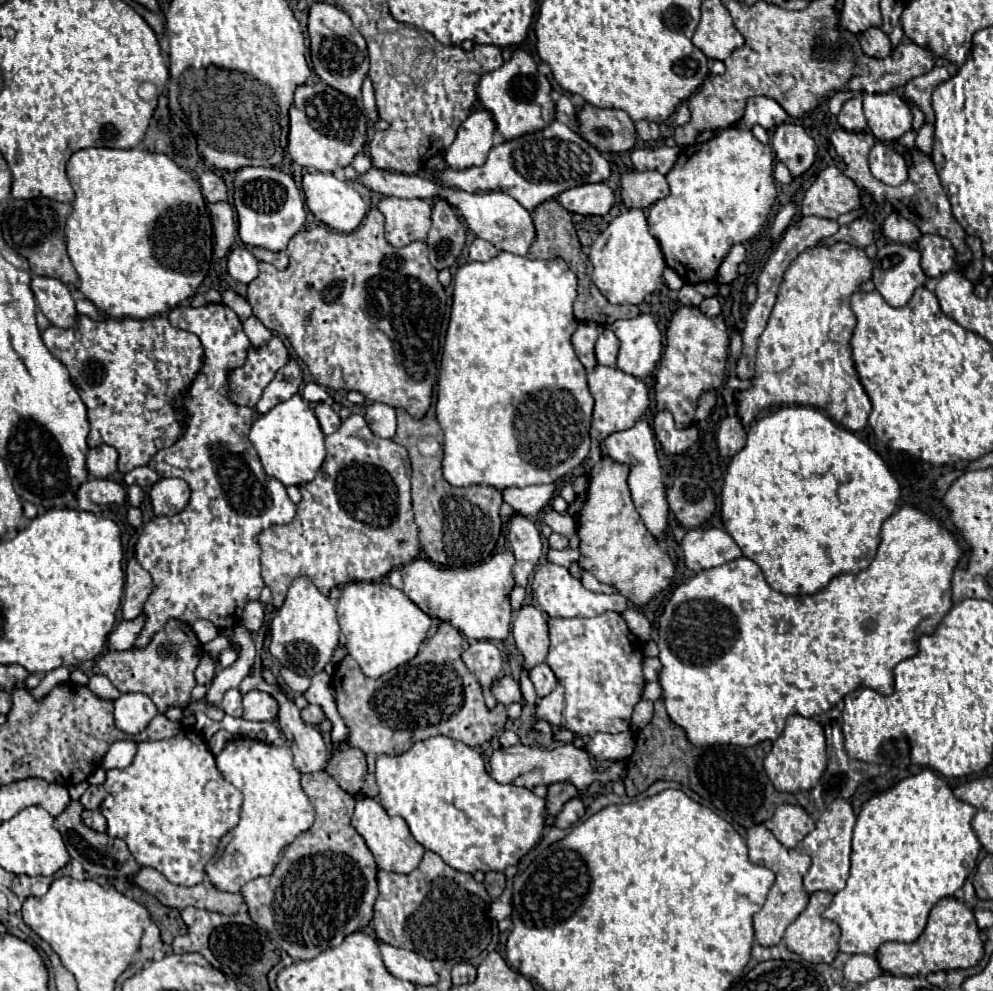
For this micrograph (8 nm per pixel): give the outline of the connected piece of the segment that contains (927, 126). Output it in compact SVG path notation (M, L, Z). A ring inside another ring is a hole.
M924 123L916 136L915 147L918 150L921 150L921 152L931 154L933 139L934 139L934 125L930 123Z

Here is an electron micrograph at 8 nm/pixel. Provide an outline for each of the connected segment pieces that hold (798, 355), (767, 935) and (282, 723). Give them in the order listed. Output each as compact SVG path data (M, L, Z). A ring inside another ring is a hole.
M845 242L807 249L789 264L767 328L759 338L751 386L757 400L755 412L779 404L813 406L853 432L865 428L871 400L853 362L851 336L855 314L849 308L849 300L857 286L871 278L871 270L873 262L865 250Z
M763 824L749 828L747 846L749 846L749 860L753 864L761 864L761 866L773 870L775 876L777 876L775 884L771 886L771 890L767 894L767 900L765 900L763 908L753 916L753 928L755 928L757 942L765 948L771 948L771 946L781 942L781 938L785 934L785 928L805 910L805 906L809 902L809 894L805 892L803 886L803 876L811 866L811 858L803 852L789 850L789 848L781 846L777 842L777 838Z
M251 674L251 676L247 676L247 678L239 684L239 690L241 690L241 694L245 694L245 692L249 692L249 690L261 690L261 692L271 694L271 696L279 702L279 730L281 730L281 732L285 734L285 738L291 742L291 750L293 750L293 756L295 756L295 768L299 768L303 774L305 774L305 772L319 772L319 770L325 768L325 764L327 764L327 760L329 760L329 752L327 752L327 748L325 748L325 742L323 742L323 738L321 738L321 732L319 732L315 726L303 722L301 710L295 706L295 702L293 702L277 684L269 684L265 678L261 678L261 676L257 676L257 674Z

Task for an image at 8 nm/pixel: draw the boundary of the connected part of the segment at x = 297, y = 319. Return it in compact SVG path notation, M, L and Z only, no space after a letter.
M375 206L367 212L359 230L353 230L351 234L335 232L326 225L297 232L287 248L289 266L277 270L271 264L259 262L259 276L247 284L247 300L253 306L253 314L271 332L285 334L317 384L333 390L357 390L371 402L405 408L413 418L423 418L431 406L433 384L437 382L451 304L447 297L445 311L445 288L437 280L437 270L429 262L427 244L417 240L405 248L395 248L385 240L383 230L385 220Z

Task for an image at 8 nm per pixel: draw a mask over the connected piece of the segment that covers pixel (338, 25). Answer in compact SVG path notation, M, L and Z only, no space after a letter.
M317 2L309 8L309 40L311 40L311 62L315 74L345 96L357 98L361 94L363 78L369 72L369 54L361 32L353 26L351 18L325 2Z

